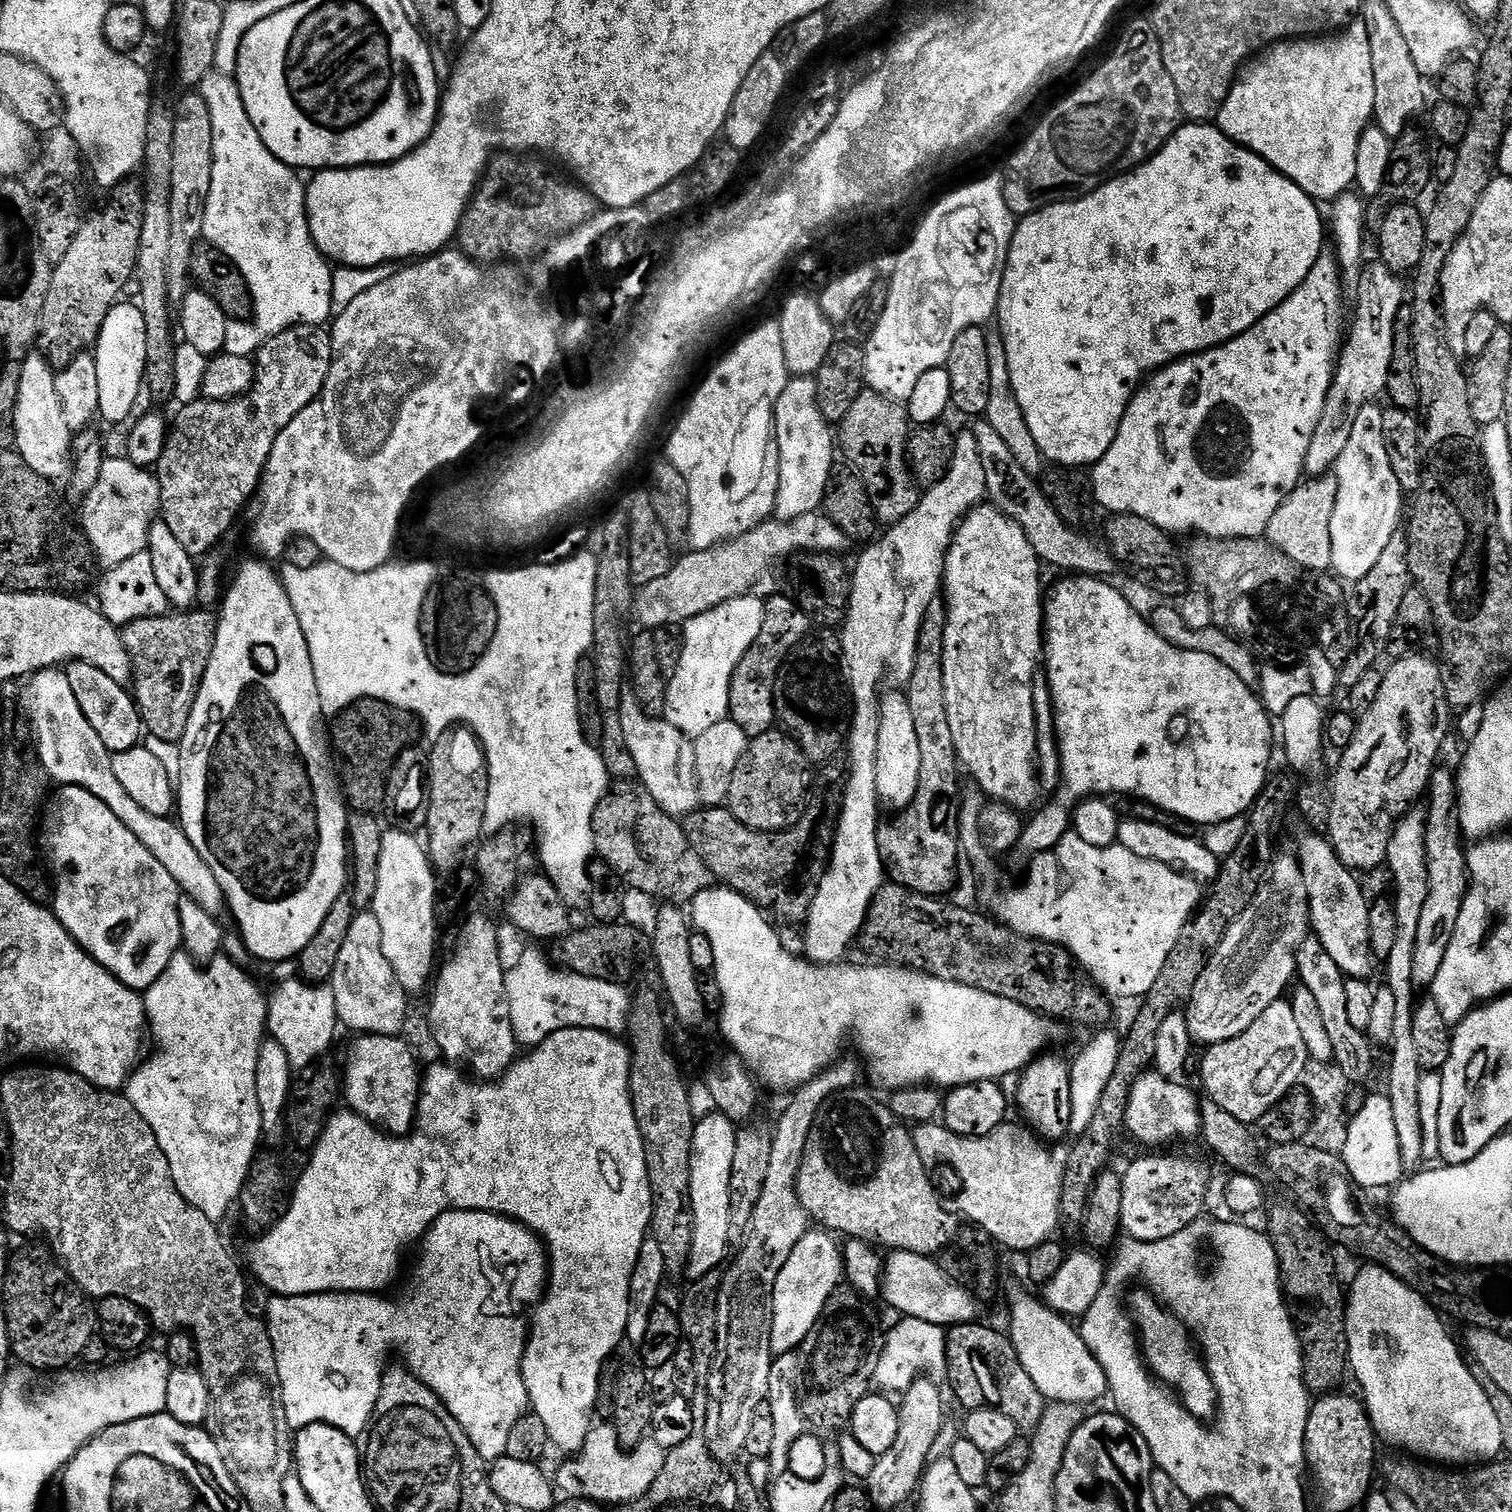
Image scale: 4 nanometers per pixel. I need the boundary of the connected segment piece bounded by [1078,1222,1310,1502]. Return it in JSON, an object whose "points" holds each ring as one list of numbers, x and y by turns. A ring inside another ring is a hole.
{"points":[[1232,1223,1236,1224,1220,1224,1212,1232,1212,1248,1216,1251,1216,1269,1213,1270,1212,1276,1207,1276,1207,1274,1200,1269,1200,1239,1204,1236,1204,1232,1200,1229,1200,1226,1187,1228,1178,1234,1174,1234,1170,1238,1162,1238,1158,1242,1142,1242,1141,1240,1131,1238,1125,1239,1123,1243,1115,1249,1115,1252,1117,1251,1116,1265,1114,1265,1113,1268,1111,1265,1111,1267,1107,1269,1102,1290,1098,1294,1098,1298,1094,1298,1094,1306,1090,1306,1090,1310,1083,1316,1078,1324,1078,1331,1081,1338,1094,1354,1094,1358,1098,1358,1098,1362,1106,1374,1110,1400,1116,1403,1116,1405,1114,1405,1115,1411,1119,1413,1119,1415,1125,1416,1142,1434,1142,1438,1146,1438,1146,1442,1152,1451,1153,1465,1155,1465,1159,1471,1161,1468,1164,1472,1168,1472,1172,1468,1173,1485,1175,1485,1177,1489,1188,1488,1188,1492,1192,1492,1188,1500,1192,1502,1200,1502,1200,1492,1212,1492,1212,1440,1252,1440,1252,1444,1264,1444,1264,1440,1268,1440,1268,1444,1276,1444,1276,1448,1280,1448,1280,1456,1284,1456,1284,1460,1288,1460,1288,1448,1300,1448,1300,1436,1306,1438,1306,1422,1308,1421,1308,1410,1310,1407,1310,1393,1304,1384,1302,1350,1298,1342,1296,1328,1292,1325,1292,1314,1288,1311,1288,1306,1284,1299,1284,1287,1280,1285,1280,1267,1278,1266,1278,1258,1274,1254,1272,1240,1267,1234,1261,1231,1261,1229,1259,1232,1256,1228,1247,1228,1247,1226,1244,1225,1247,1223],[1131,1276,1137,1276,1140,1282,1146,1282,1147,1287,1151,1289,1171,1311,1176,1313,1176,1317,1188,1327,1189,1332,1191,1332,1193,1337,1198,1341,1199,1347,1202,1349,1203,1359,1208,1366,1208,1373,1212,1375,1212,1380,1216,1384,1218,1425,1220,1424,1220,1428,1216,1428,1215,1430,1208,1429,1211,1427,1205,1426,1199,1420,1195,1420,1195,1418,1185,1410,1183,1404,1178,1402,1177,1397,1173,1395,1165,1385,1157,1382,1152,1373,1148,1371,1148,1366,1144,1362,1141,1349,1138,1347,1137,1337,1134,1335,1134,1325,1124,1305,1126,1293,1129,1291,1128,1279,1130,1279]]}

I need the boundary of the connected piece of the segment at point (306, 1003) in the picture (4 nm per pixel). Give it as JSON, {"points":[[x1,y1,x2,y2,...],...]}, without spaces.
{"points":[[284,978,268,996,268,1026,271,1039,282,1046,293,1069,311,1068,336,1040,334,990,327,984,310,984,300,978]]}

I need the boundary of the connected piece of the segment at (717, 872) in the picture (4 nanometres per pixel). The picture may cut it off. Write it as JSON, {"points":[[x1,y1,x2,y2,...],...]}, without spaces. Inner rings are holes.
{"points":[[824,788,809,799,804,816,793,828,784,832,759,832,748,828,726,806,701,806,691,812,683,821,684,832,692,844,692,849,704,860,708,871,721,885,727,886,739,896,746,897,751,904,765,913,777,916,788,924,807,921,808,911,814,902,814,894,818,890,820,880,830,863,832,846,836,839,836,826,840,815,838,792,832,788]]}

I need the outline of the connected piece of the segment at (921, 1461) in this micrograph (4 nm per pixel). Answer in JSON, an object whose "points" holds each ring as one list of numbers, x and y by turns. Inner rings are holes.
{"points":[[921,1378,914,1381,903,1393,899,1401,900,1421,898,1438,884,1456,877,1459,872,1471,867,1473,866,1492,871,1503,880,1508,900,1508,912,1495,917,1495,924,1479,925,1471,934,1456,934,1442,946,1426,944,1420,944,1396,940,1393,937,1381,932,1378]]}

